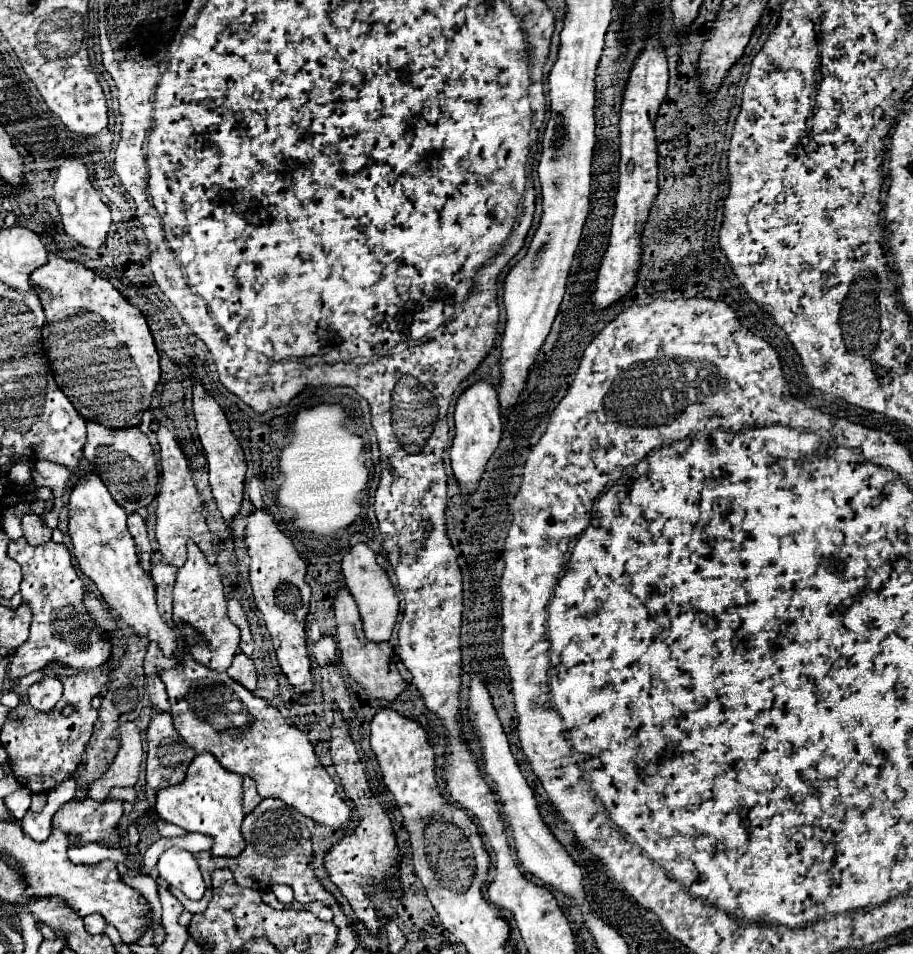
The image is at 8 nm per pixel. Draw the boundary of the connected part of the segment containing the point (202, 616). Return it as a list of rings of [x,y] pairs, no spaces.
[[[193,541],[187,543],[187,551],[187,561],[179,569],[173,589],[173,619],[179,625],[191,625],[201,635],[203,640],[195,644],[198,646],[198,659],[201,659],[199,663],[215,671],[227,671],[239,649],[239,627],[235,627],[227,617],[227,601],[217,565],[209,565]]]

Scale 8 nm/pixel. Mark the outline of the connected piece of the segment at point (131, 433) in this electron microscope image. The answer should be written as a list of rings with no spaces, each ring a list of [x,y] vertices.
[[[87,423],[87,443],[83,447],[83,453],[87,461],[91,463],[91,469],[101,477],[101,481],[107,485],[113,499],[127,511],[137,513],[143,507],[149,507],[149,503],[157,495],[157,457],[153,453],[153,447],[139,431],[139,427],[131,429],[107,429],[99,423]]]

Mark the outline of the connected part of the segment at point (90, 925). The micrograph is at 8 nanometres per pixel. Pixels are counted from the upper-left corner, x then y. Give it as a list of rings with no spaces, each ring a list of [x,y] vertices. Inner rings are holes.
[[[85,915],[83,917],[83,923],[85,923],[85,931],[89,931],[91,935],[97,935],[97,933],[103,933],[103,929],[107,927],[105,919],[101,915]]]

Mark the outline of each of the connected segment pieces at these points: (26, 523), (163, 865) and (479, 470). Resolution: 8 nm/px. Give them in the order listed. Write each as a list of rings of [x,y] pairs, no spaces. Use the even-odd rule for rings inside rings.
[[[23,515],[23,537],[29,545],[43,545],[51,541],[51,529],[43,525],[43,519],[39,515]]]
[[[171,847],[161,855],[157,863],[157,871],[171,887],[181,889],[189,899],[203,897],[205,883],[193,853],[179,847]]]
[[[479,381],[473,387],[469,387],[455,405],[455,439],[449,451],[453,475],[461,487],[461,493],[465,497],[473,495],[479,487],[481,475],[487,469],[487,461],[491,459],[495,447],[501,439],[501,415],[499,415],[499,401],[497,391],[487,381]]]

